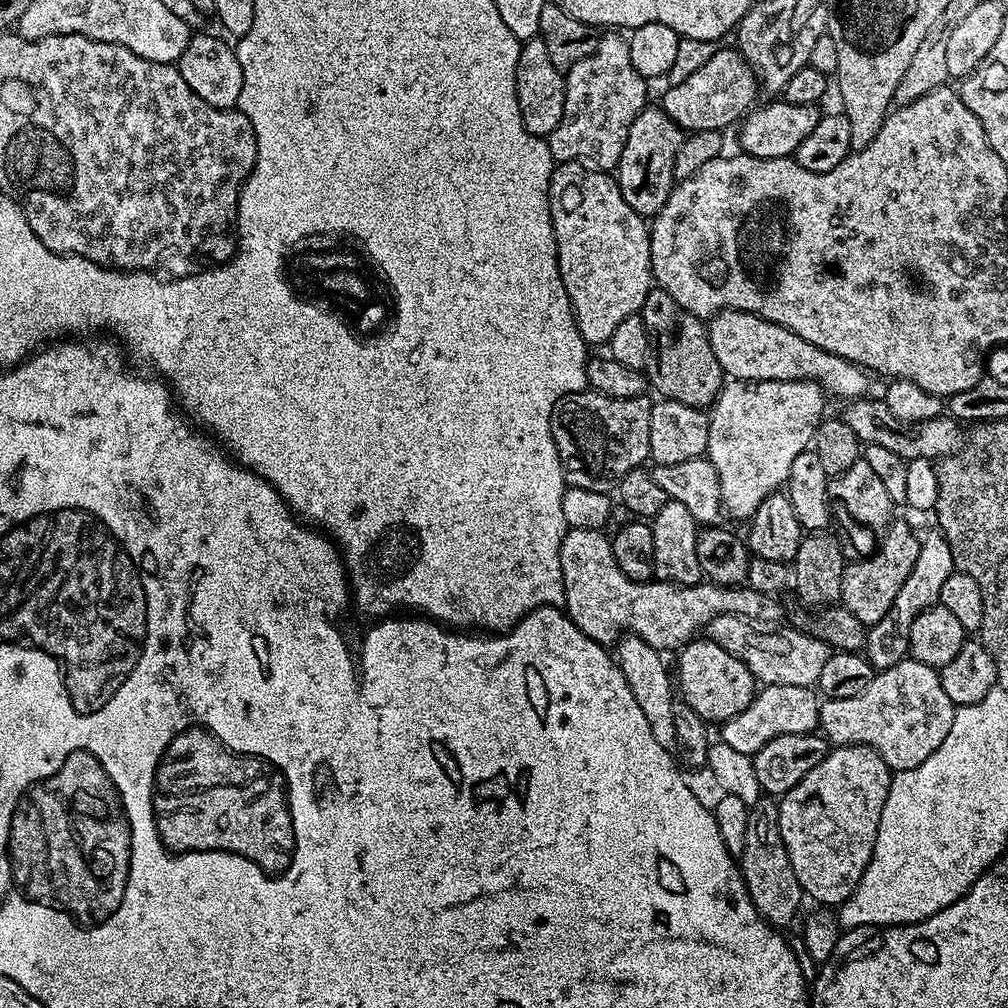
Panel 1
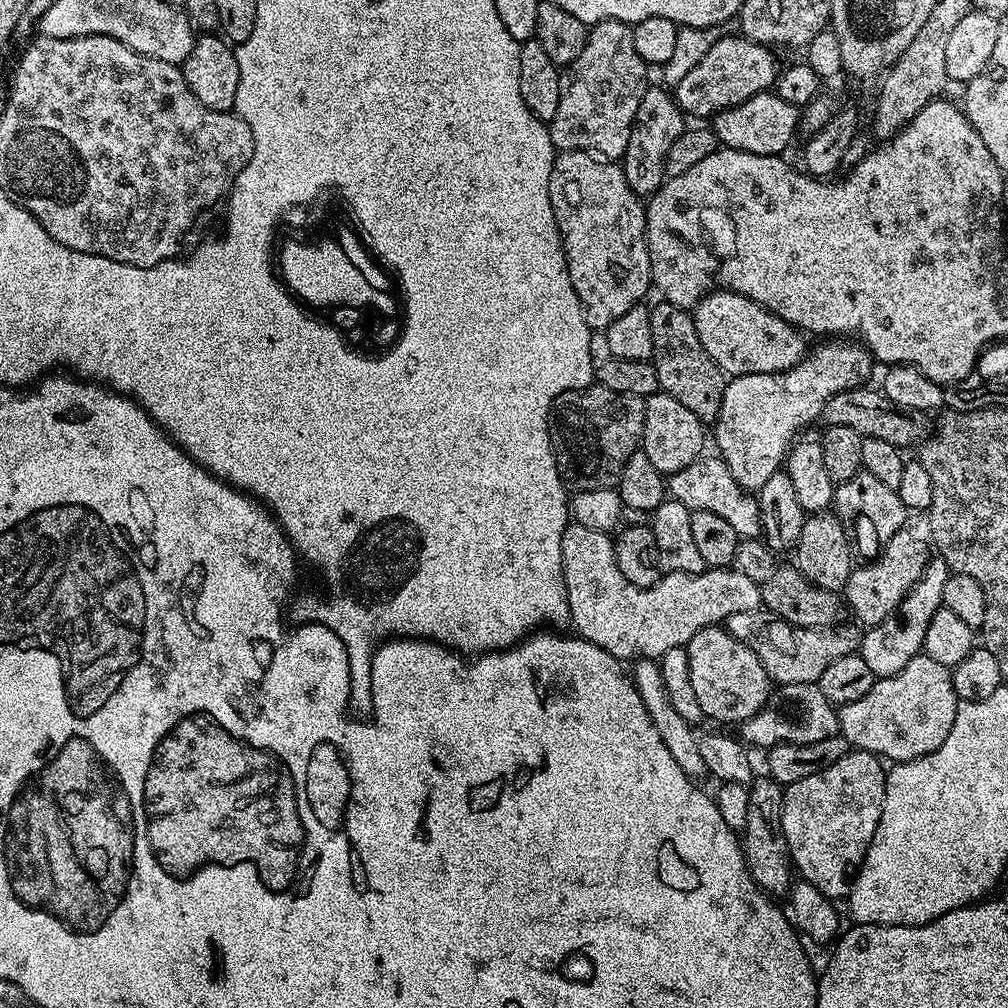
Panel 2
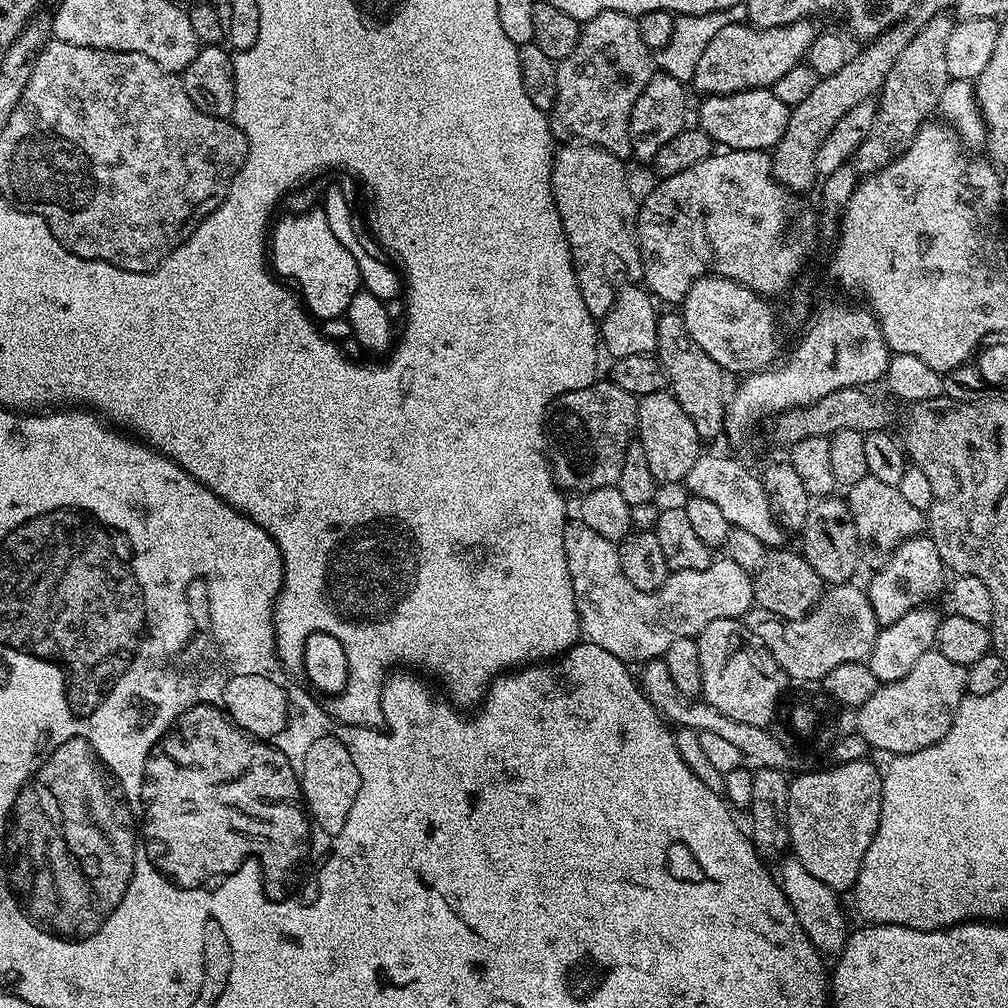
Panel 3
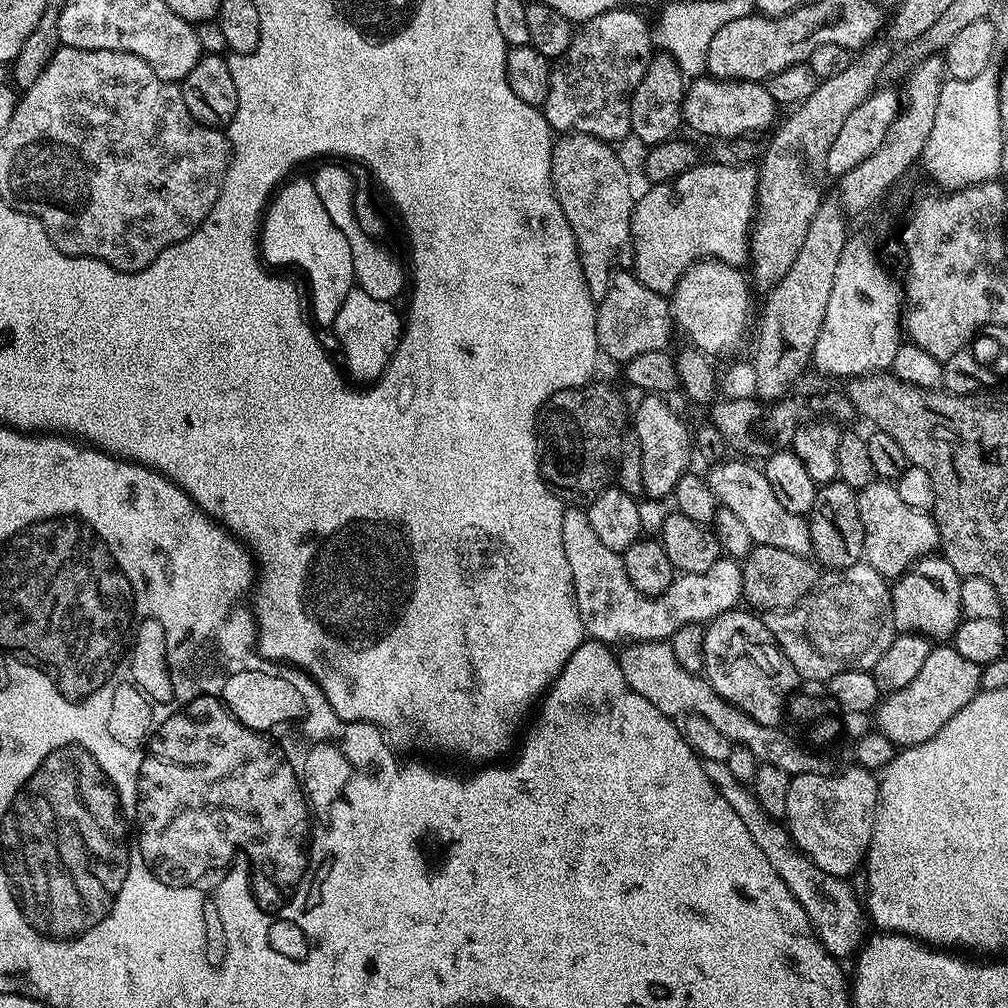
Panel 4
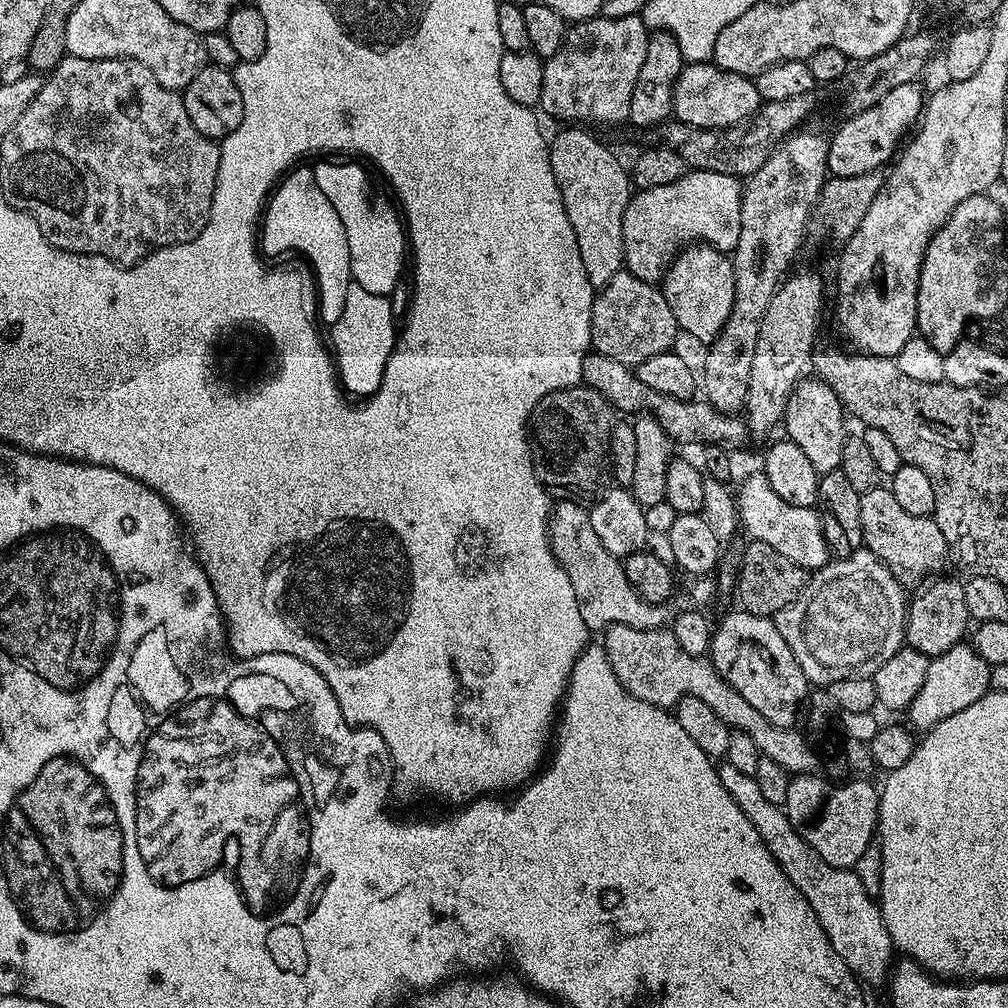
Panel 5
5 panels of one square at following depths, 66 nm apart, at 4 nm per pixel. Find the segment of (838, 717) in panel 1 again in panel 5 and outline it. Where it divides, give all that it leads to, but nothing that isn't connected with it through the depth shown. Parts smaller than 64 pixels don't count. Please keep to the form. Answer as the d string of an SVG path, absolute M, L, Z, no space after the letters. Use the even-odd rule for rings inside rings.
M968 642L954 645L950 650L946 650L946 654L931 657L926 670L926 682L922 682L918 698L914 698L914 702L906 710L906 717L908 716L909 720L907 723L913 729L927 730L942 722L942 718L950 718L950 714L958 714L958 710L974 706L974 702L981 700L990 691L991 673L989 664Z

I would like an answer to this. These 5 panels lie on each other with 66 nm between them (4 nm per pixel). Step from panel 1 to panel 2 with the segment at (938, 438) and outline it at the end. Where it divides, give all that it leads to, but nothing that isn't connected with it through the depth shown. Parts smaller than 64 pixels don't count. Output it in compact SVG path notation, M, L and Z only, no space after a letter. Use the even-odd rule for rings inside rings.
M869 386L859 388L847 388L844 392L834 394L824 403L824 415L822 417L825 425L850 426L858 430L862 437L882 438L882 442L890 442L901 450L915 449L924 443L934 431L933 421L927 412L903 412L890 402L890 398L884 396L883 391L876 392Z

